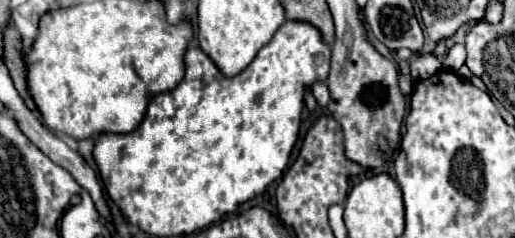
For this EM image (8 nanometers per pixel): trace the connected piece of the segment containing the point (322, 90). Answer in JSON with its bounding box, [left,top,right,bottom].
[312,80,330,108]

